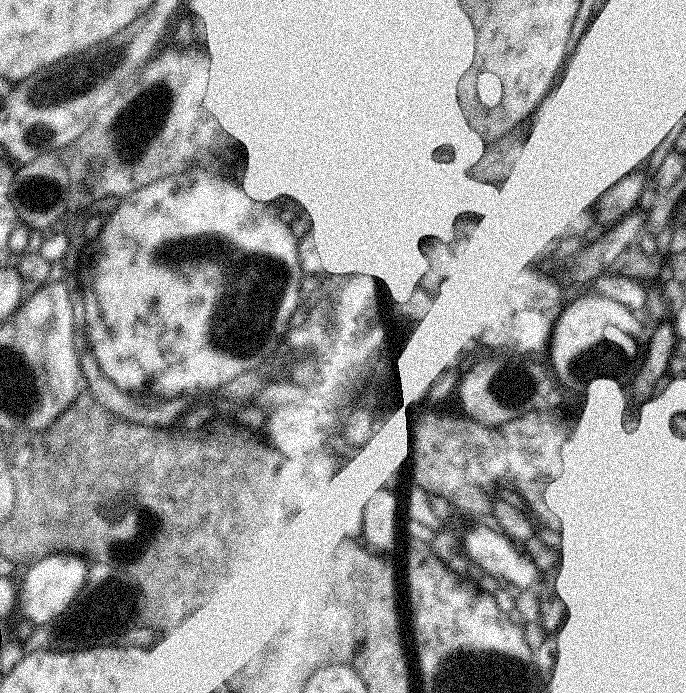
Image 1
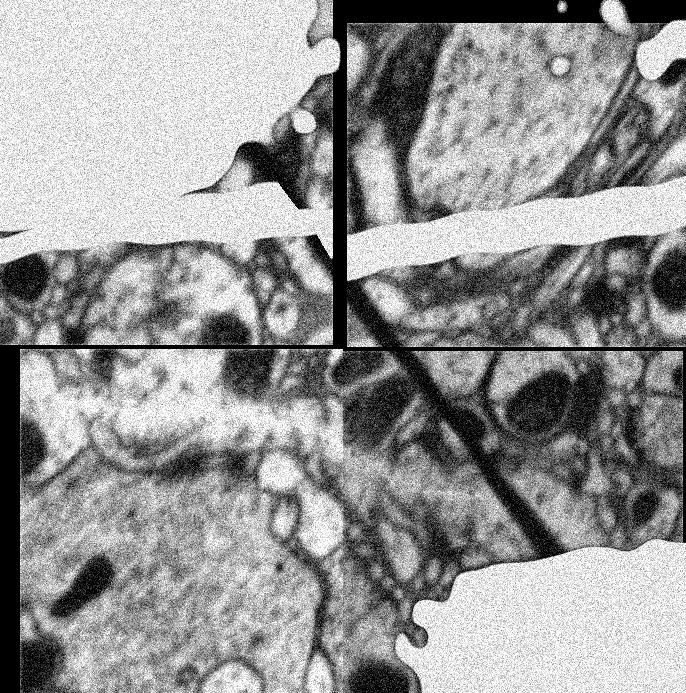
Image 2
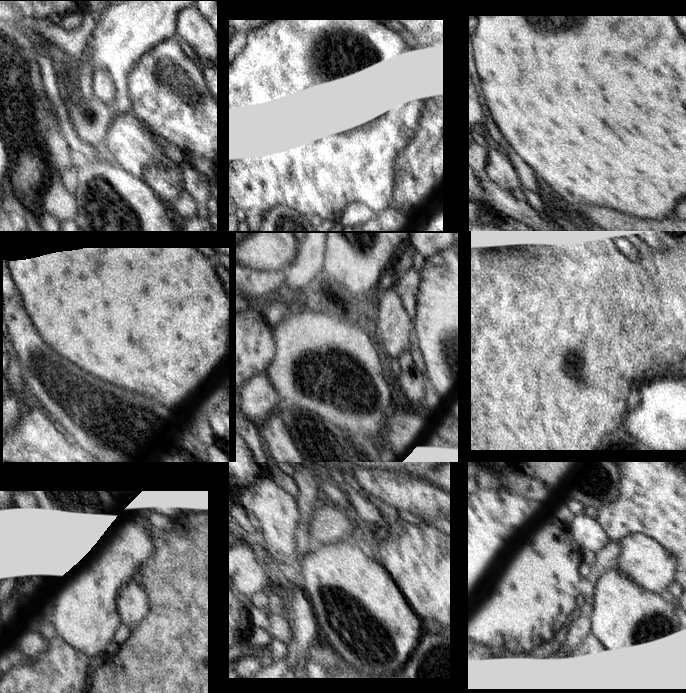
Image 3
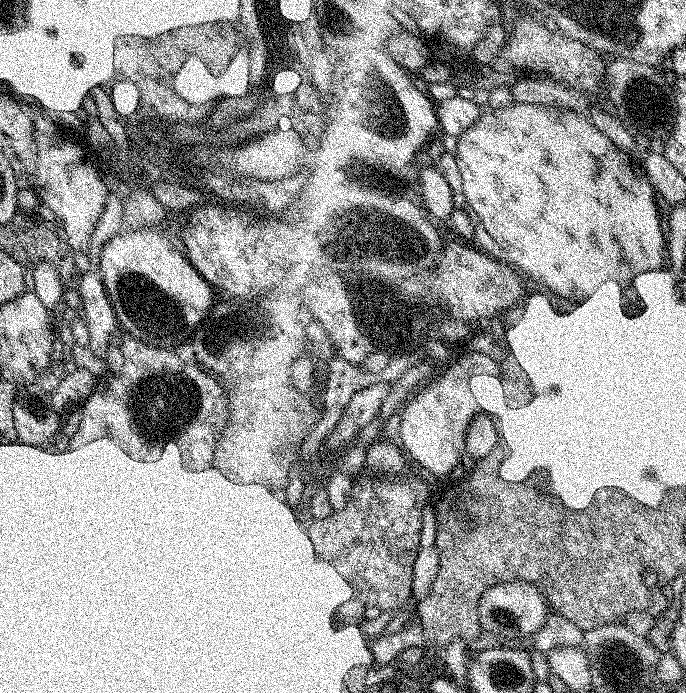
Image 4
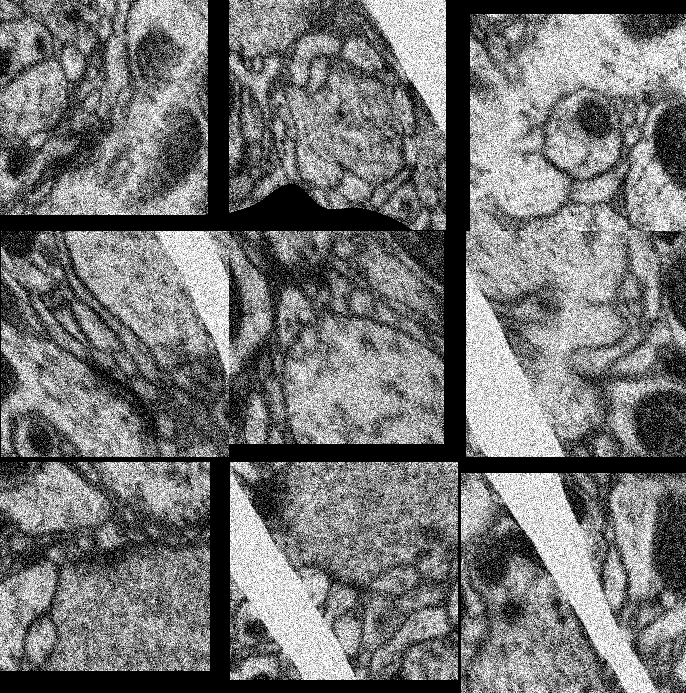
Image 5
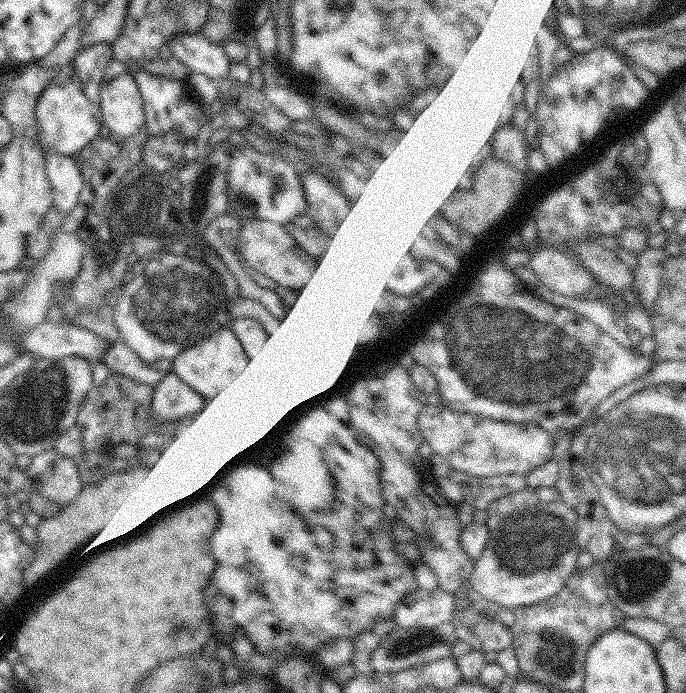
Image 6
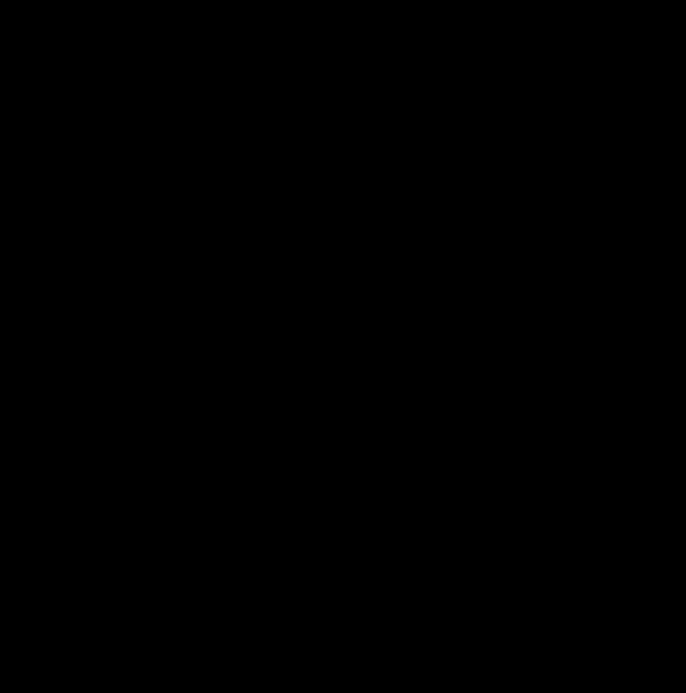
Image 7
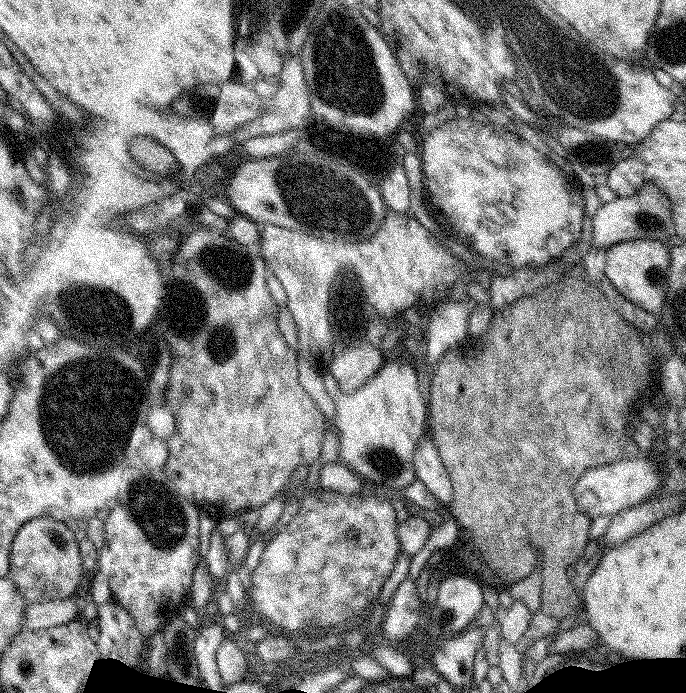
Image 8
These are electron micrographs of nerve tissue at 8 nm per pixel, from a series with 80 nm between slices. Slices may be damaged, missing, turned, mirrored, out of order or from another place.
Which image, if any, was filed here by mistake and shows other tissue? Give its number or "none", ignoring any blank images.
6

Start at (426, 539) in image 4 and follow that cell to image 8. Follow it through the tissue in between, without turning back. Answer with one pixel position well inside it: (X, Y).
(413, 533)

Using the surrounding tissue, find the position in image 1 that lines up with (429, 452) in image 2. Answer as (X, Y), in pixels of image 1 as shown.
(446, 427)

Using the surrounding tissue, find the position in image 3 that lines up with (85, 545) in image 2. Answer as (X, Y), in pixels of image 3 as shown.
(592, 318)

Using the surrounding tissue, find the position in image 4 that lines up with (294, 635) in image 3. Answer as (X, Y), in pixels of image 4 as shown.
(90, 331)

